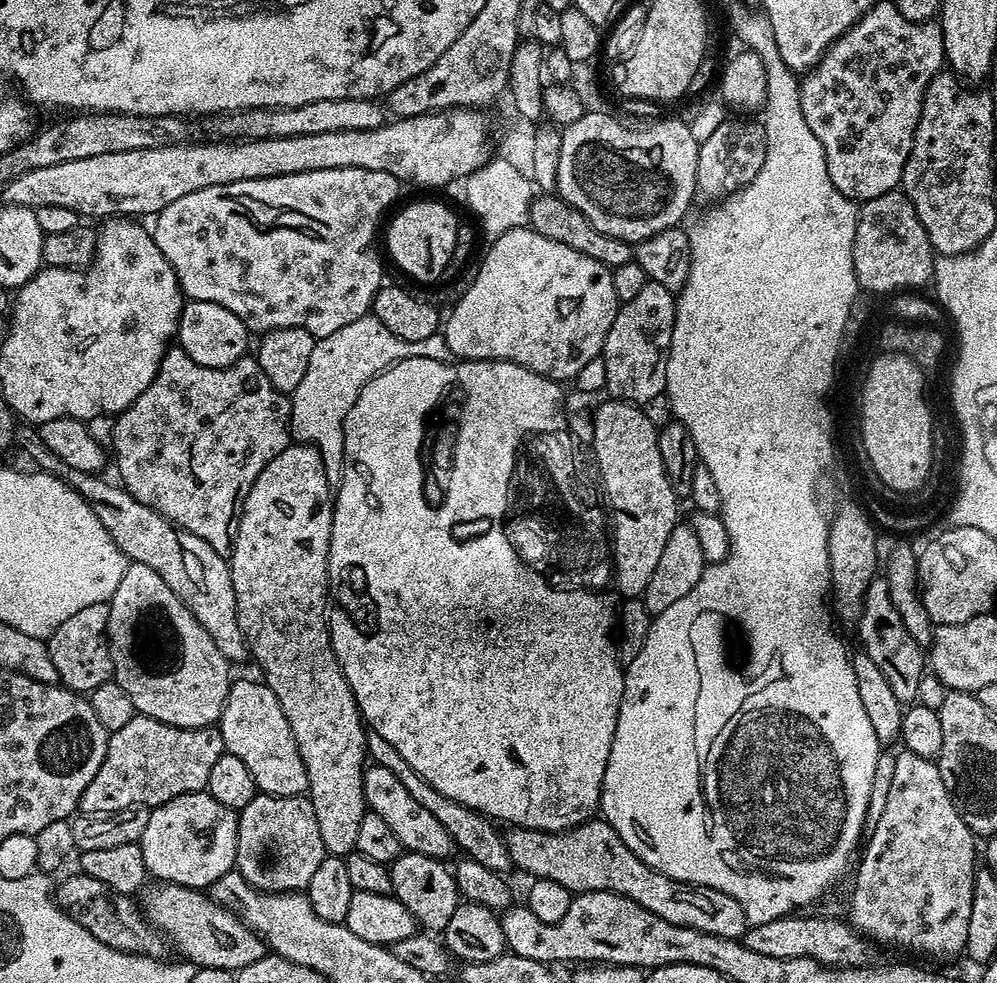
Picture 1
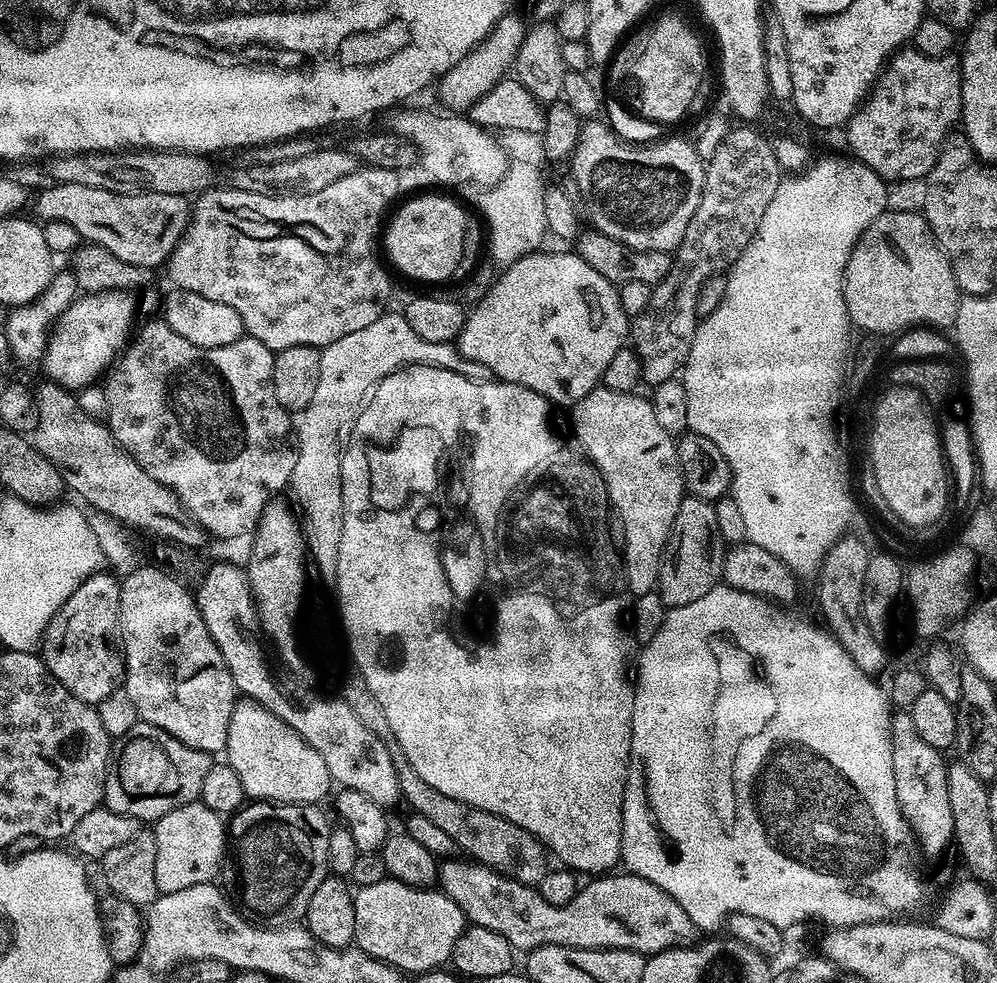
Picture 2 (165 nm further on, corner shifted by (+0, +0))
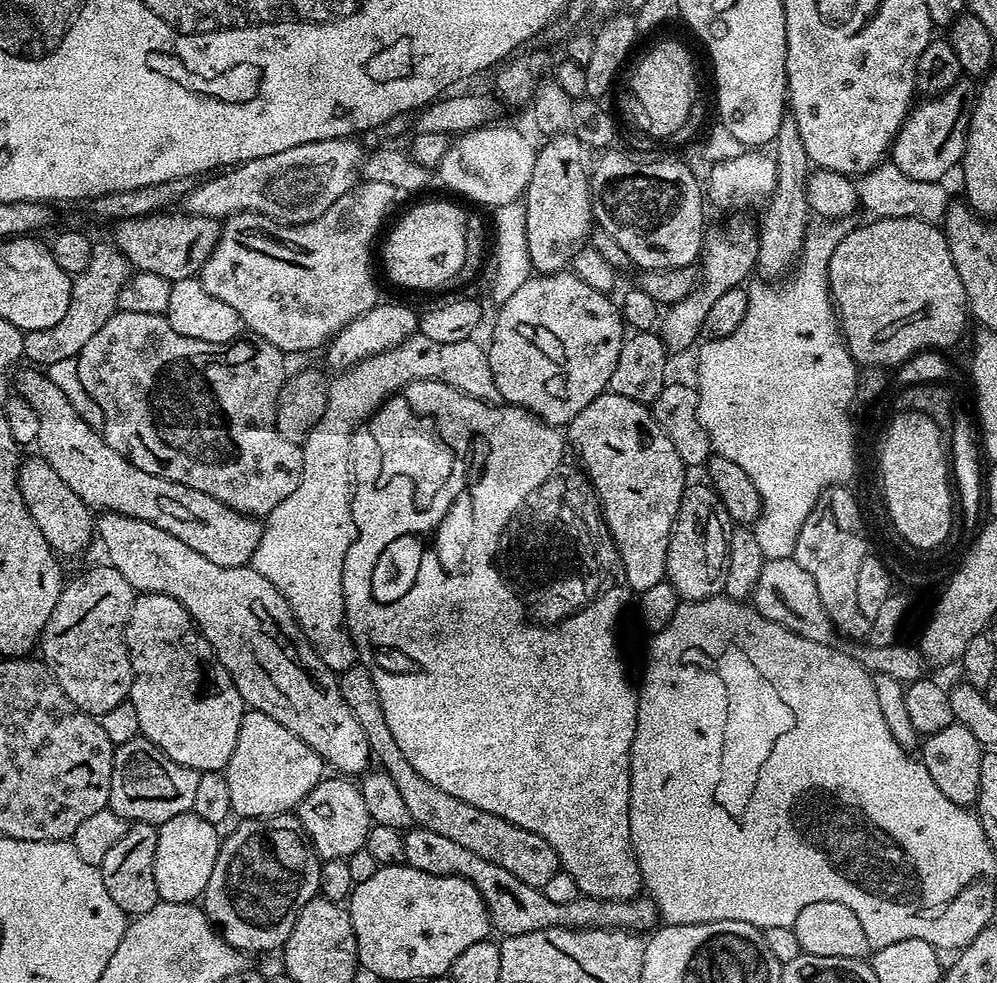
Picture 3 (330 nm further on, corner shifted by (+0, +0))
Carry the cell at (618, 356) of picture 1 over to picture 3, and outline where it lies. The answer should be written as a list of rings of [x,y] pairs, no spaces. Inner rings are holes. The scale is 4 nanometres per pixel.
[[[732,220],[725,228],[716,228],[713,232],[711,229],[711,231],[705,235],[704,244],[700,248],[696,285],[690,290],[690,294],[686,294],[686,298],[667,305],[667,307],[663,309],[660,318],[658,335],[660,339],[664,341],[664,347],[668,349],[669,353],[676,354],[676,352],[684,352],[692,343],[695,345],[697,341],[701,339],[706,316],[714,306],[714,302],[730,289],[741,287],[741,285],[745,283],[743,280],[746,279],[751,272],[754,272],[754,269],[757,267],[756,259],[759,253],[760,234],[757,225],[755,223],[751,224],[748,220]]]

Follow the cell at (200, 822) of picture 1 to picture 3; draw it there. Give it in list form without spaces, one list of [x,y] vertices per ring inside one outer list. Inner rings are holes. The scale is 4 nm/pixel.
[[[194,811],[178,814],[178,818],[170,818],[158,828],[158,850],[154,850],[154,886],[158,890],[160,900],[175,904],[191,904],[199,901],[206,890],[206,882],[210,882],[210,874],[214,874],[214,862],[220,853],[222,839],[217,825],[206,822],[206,818],[198,818]]]

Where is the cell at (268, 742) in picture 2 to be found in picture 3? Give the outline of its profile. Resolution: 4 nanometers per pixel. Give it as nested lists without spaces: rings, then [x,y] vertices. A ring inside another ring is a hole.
[[[245,711],[242,726],[238,730],[238,742],[234,742],[234,754],[230,754],[230,762],[226,769],[232,811],[240,818],[255,818],[257,816],[277,816],[283,812],[299,809],[300,803],[310,794],[326,776],[326,761],[302,742],[286,726],[274,722],[270,714]]]

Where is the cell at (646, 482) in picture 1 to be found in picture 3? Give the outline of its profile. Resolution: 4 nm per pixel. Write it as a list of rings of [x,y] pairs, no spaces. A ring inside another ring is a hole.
[[[610,390],[594,398],[594,402],[590,402],[582,414],[575,416],[571,424],[567,425],[566,436],[571,443],[573,440],[580,447],[579,463],[592,481],[596,497],[600,499],[600,511],[604,513],[604,520],[620,555],[620,568],[625,580],[623,583],[636,594],[650,590],[650,586],[665,579],[666,550],[686,487],[686,465],[682,458],[678,458],[678,450],[674,450],[670,438],[666,438],[662,426],[658,426],[652,417],[649,405],[622,398],[622,394],[614,394]]]

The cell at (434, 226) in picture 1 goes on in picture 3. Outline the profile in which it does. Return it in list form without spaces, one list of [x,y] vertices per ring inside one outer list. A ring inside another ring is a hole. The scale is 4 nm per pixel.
[[[428,200],[425,204],[416,204],[409,212],[400,216],[400,221],[387,229],[384,240],[384,268],[396,284],[404,288],[440,288],[447,280],[455,281],[462,270],[466,258],[466,222],[465,209],[448,200]]]

